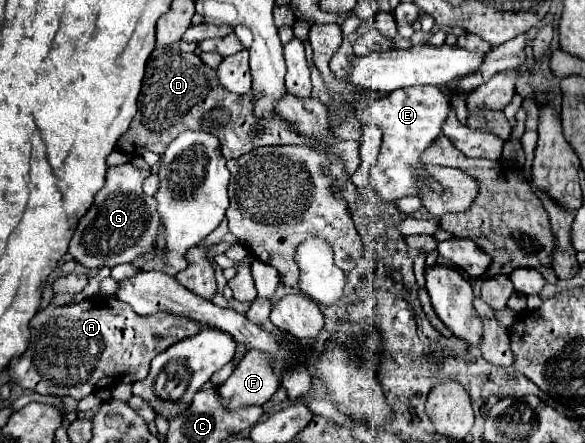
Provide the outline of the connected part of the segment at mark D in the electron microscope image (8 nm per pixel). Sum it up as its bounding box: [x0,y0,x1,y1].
[118,47,306,159]

